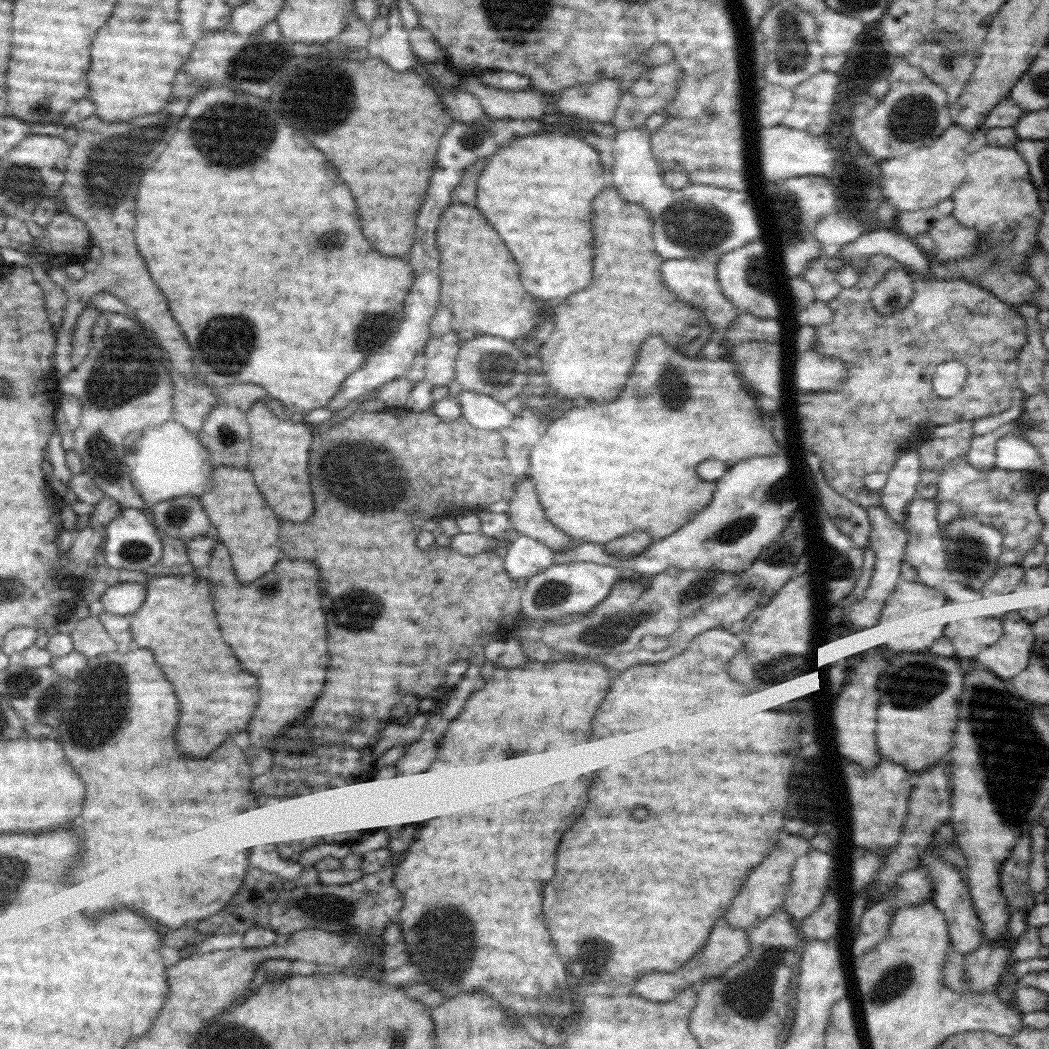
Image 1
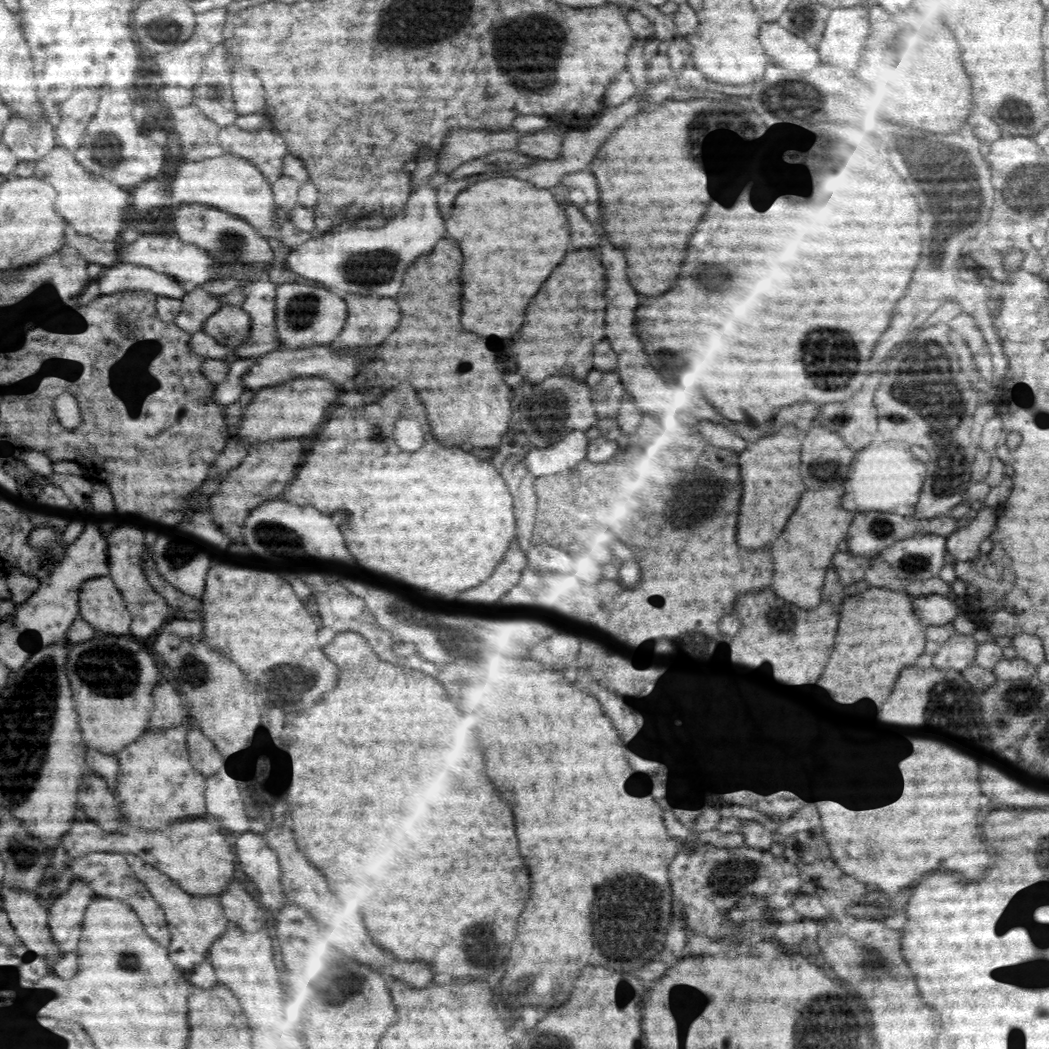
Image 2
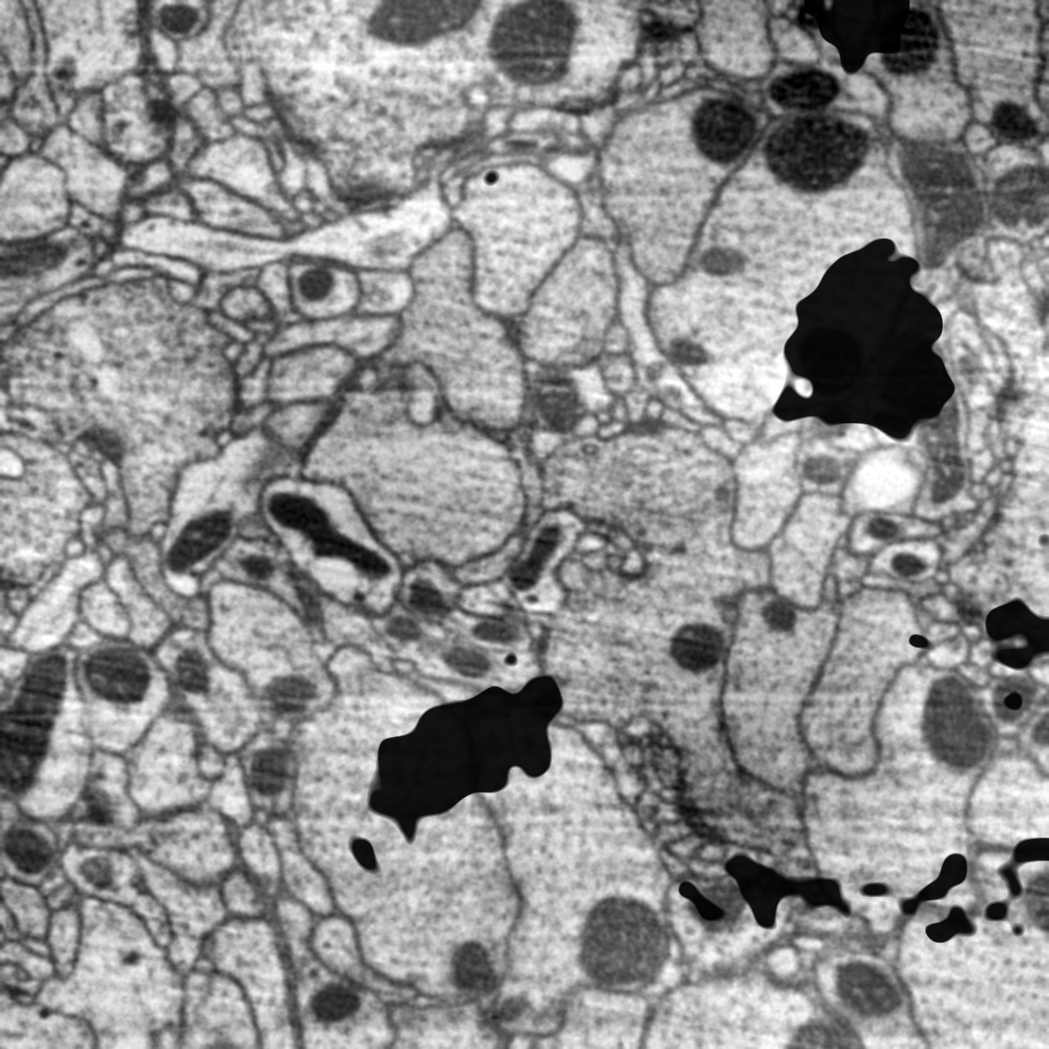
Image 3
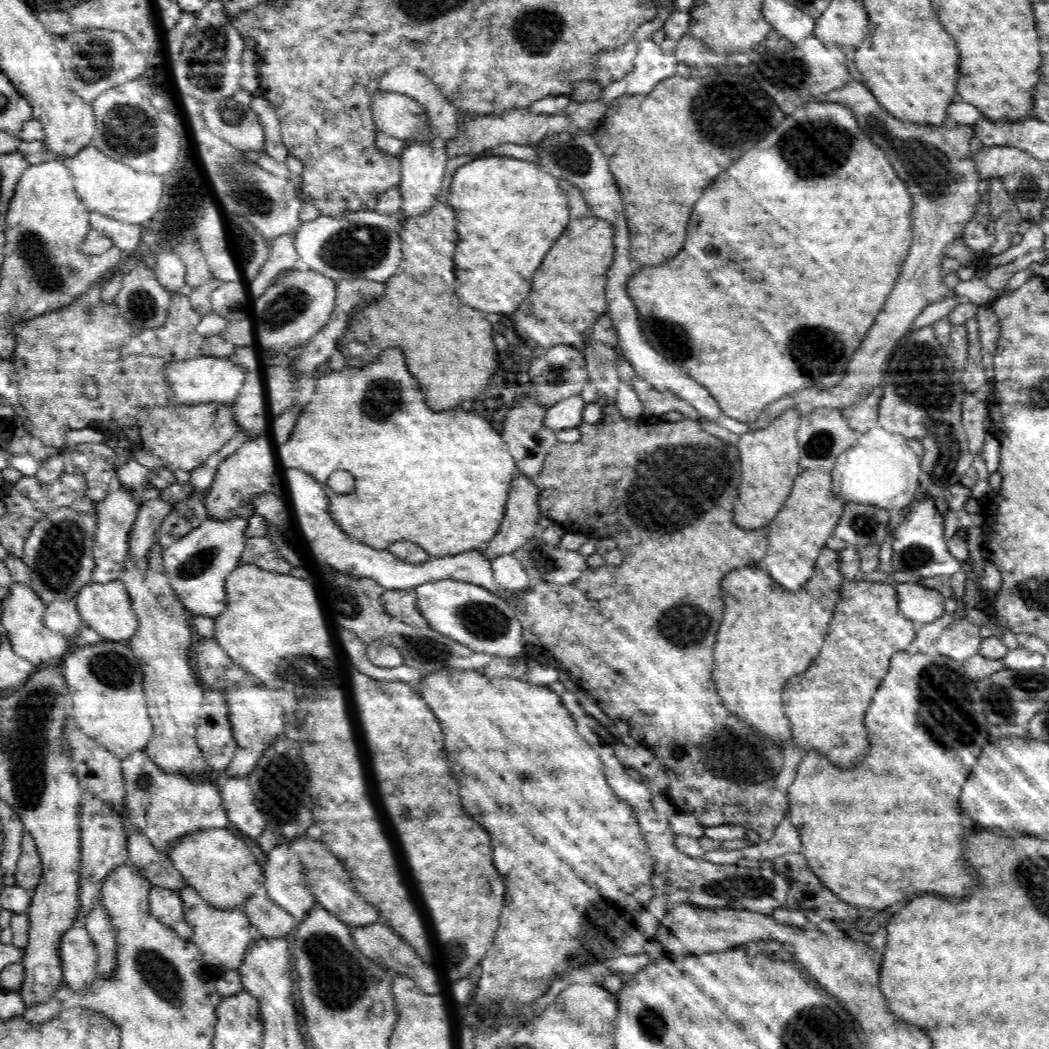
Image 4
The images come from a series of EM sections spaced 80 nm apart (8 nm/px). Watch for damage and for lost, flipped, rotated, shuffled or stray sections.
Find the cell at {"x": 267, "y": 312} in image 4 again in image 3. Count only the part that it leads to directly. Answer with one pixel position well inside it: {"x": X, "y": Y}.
{"x": 319, "y": 292}

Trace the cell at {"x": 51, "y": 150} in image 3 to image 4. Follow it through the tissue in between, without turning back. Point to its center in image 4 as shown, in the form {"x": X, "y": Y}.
{"x": 107, "y": 186}

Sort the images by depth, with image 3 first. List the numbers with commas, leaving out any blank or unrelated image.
3, 2, 1, 4

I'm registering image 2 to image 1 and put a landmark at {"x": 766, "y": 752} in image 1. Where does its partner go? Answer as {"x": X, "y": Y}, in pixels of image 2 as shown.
{"x": 308, "y": 746}

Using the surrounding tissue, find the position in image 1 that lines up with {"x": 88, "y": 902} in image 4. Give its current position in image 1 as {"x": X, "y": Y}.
{"x": 958, "y": 921}

